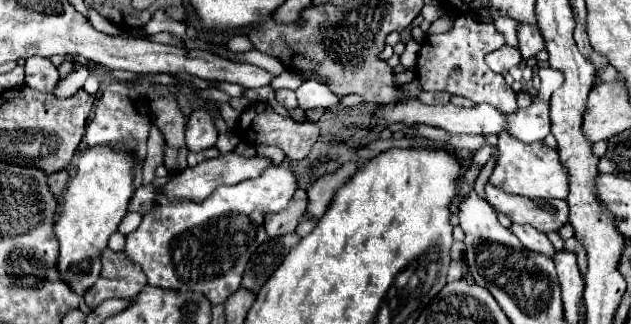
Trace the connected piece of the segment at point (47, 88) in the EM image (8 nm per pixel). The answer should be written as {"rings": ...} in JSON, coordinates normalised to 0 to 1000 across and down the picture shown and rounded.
{"rings":[[[44,176],[38,194],[38,256],[57,281],[82,287],[92,256],[92,213],[73,176]]]}

